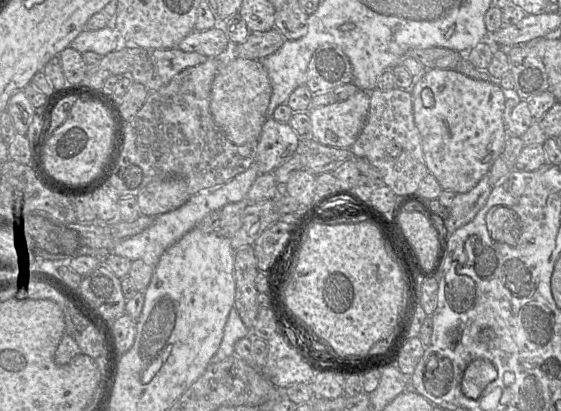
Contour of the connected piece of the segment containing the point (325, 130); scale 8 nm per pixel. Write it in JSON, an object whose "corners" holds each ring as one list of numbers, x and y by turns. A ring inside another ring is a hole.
{"corners":[[358,90,345,101,309,110,309,137,318,143,350,148,363,129,370,105,370,92]]}

